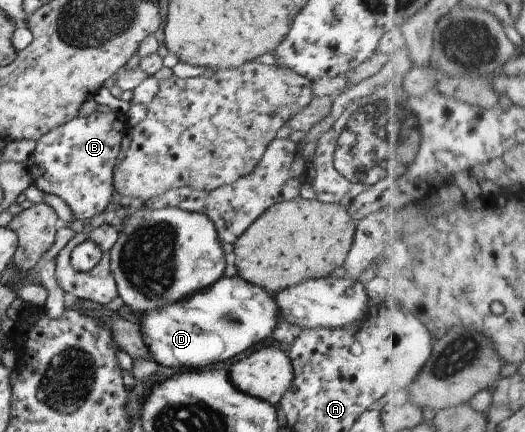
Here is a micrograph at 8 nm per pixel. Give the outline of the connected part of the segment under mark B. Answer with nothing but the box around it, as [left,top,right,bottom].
[28,107,129,219]

